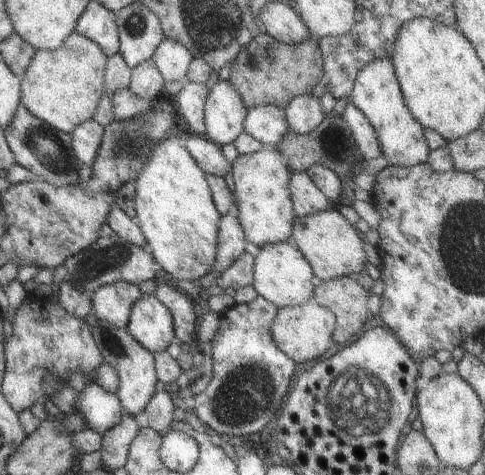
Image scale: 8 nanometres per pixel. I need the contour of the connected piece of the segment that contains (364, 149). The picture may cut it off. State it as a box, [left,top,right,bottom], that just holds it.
[340,102,381,159]

